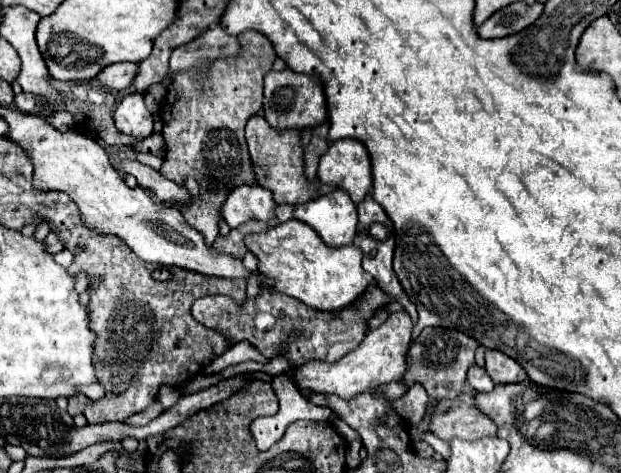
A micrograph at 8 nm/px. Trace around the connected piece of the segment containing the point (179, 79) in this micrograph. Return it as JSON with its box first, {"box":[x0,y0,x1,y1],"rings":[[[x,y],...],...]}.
{"box":[160,32,276,246],"rings":[[[242,32],[238,42],[242,42],[242,54],[238,54],[238,58],[214,62],[206,86],[194,86],[190,74],[176,74],[160,104],[164,124],[162,136],[166,142],[166,158],[160,172],[178,184],[184,184],[184,176],[192,176],[200,184],[202,196],[198,200],[192,198],[192,204],[182,208],[182,216],[186,224],[206,238],[208,246],[212,246],[218,236],[220,208],[226,194],[236,186],[256,184],[244,140],[244,126],[248,118],[262,108],[262,82],[276,60],[270,40],[260,32]]]}

